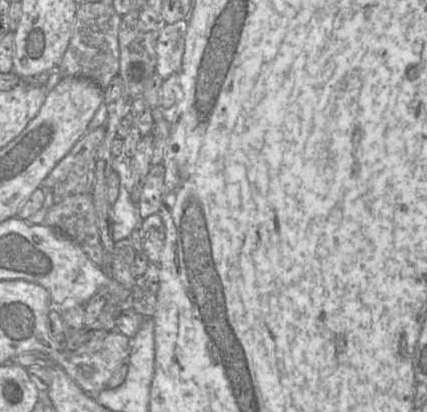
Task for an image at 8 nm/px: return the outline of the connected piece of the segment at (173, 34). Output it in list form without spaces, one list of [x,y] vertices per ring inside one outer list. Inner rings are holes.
[[[181,19],[173,24],[166,24],[158,36],[156,73],[163,80],[173,73],[179,73],[185,51],[187,28],[188,22]]]

